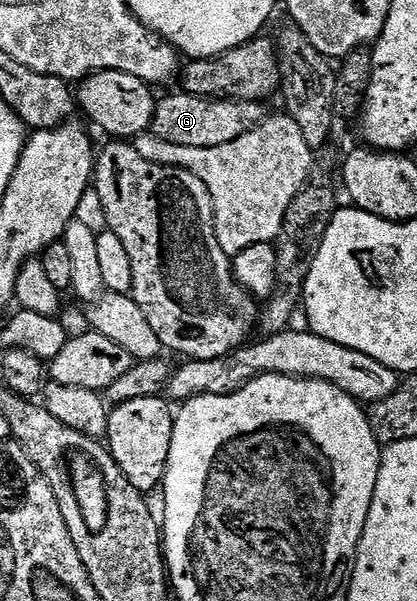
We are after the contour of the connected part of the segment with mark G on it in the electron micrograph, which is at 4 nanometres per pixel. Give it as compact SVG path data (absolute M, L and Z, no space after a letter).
M177 92L169 98L161 97L157 101L150 130L156 137L170 144L182 144L188 148L214 148L230 144L230 140L238 140L238 136L253 130L259 122L264 121L264 108L264 102L235 102L232 98L203 98Z

